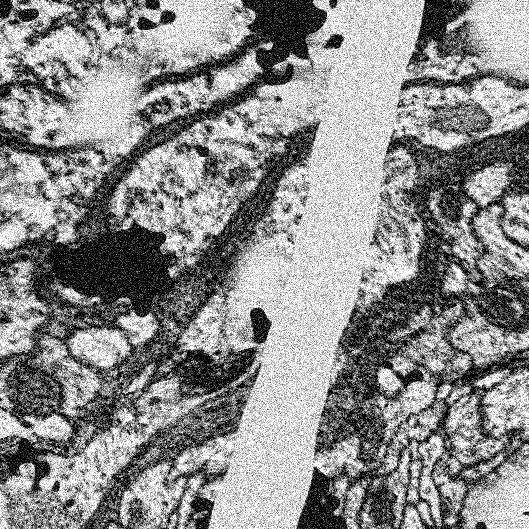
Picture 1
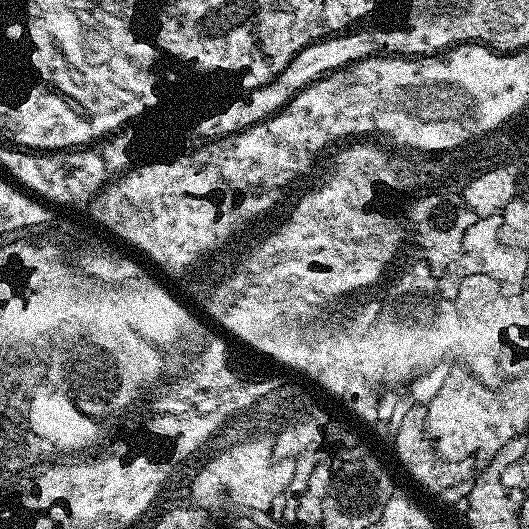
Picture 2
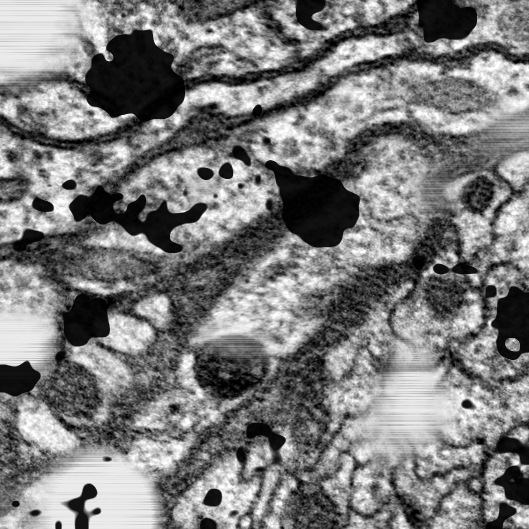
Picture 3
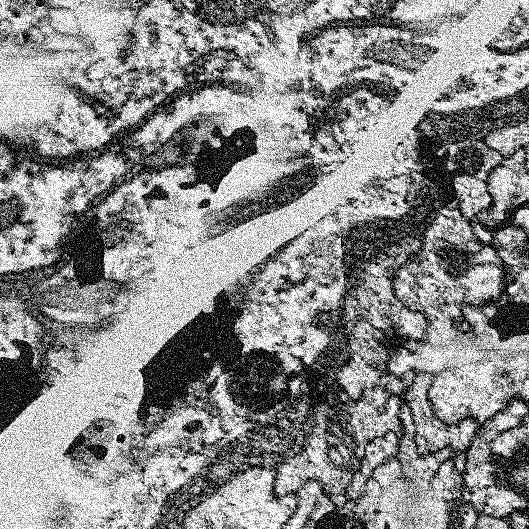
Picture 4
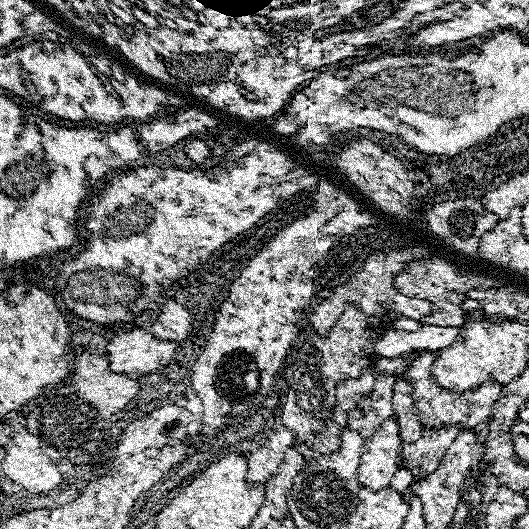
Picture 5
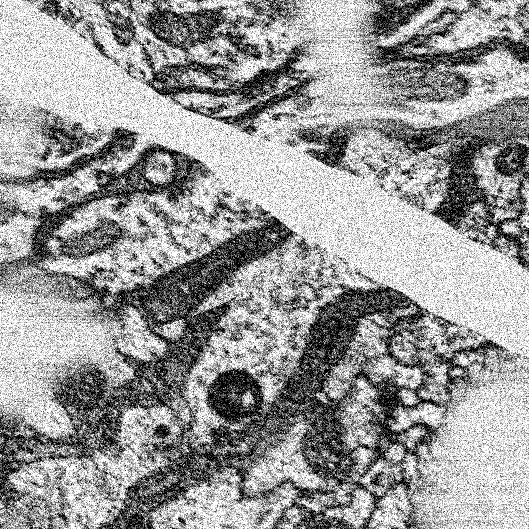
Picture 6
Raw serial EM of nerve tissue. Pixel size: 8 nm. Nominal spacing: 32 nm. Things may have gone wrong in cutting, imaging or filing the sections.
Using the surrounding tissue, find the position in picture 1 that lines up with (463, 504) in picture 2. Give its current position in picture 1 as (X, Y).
(493, 474)

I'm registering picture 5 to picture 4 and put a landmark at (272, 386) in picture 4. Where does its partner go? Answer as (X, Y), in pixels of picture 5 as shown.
(249, 383)

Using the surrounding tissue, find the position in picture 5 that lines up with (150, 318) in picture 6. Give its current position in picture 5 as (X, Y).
(189, 304)

